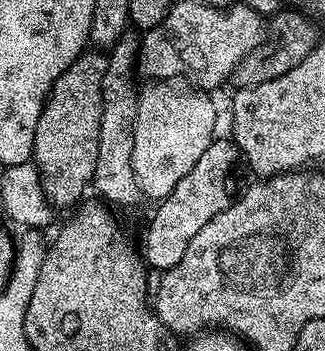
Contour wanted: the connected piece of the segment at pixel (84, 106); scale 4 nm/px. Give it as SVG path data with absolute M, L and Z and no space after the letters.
M103 50L80 52L69 70L57 78L43 104L33 138L33 163L39 169L46 197L56 209L69 207L95 179L107 57Z

